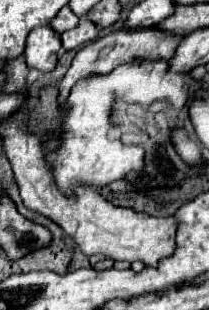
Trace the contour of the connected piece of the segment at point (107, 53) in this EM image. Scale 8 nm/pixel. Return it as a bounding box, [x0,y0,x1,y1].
[58,29,182,109]

